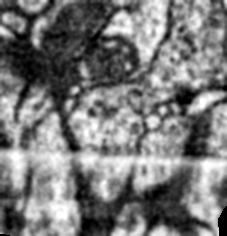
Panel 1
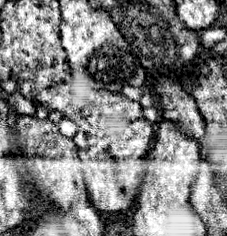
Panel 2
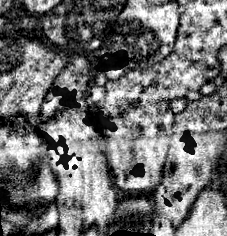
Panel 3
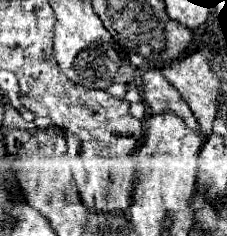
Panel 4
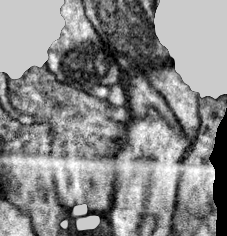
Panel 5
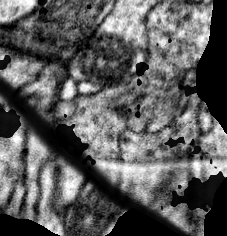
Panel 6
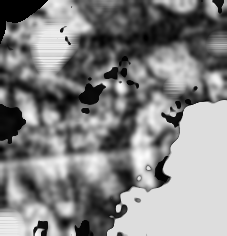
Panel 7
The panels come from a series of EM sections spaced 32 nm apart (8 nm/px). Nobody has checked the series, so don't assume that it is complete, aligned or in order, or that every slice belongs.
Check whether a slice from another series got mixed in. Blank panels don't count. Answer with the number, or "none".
none

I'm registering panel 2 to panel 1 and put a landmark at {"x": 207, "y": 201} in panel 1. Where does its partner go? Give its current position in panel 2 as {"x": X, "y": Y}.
{"x": 9, "y": 203}

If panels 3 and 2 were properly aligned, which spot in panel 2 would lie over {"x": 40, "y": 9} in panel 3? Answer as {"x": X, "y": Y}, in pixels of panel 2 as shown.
{"x": 199, "y": 25}

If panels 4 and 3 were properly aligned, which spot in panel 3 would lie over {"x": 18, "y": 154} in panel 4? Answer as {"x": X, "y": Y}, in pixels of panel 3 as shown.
{"x": 223, "y": 126}

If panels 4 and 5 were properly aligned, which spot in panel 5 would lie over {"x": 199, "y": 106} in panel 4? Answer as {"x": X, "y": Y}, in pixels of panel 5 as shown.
{"x": 185, "y": 114}

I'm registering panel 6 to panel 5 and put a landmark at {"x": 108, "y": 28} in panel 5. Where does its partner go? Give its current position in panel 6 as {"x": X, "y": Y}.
{"x": 85, "y": 23}

